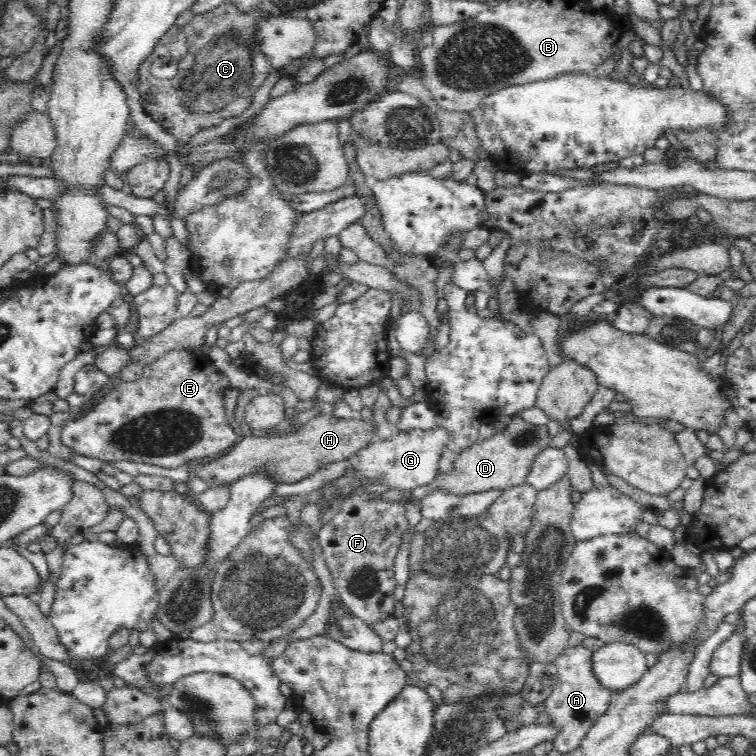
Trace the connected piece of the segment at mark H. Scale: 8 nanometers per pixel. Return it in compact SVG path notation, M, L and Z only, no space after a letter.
M367 414L353 415L351 419L334 417L334 415L316 415L301 428L285 437L241 436L231 448L220 456L199 460L189 465L190 472L196 473L207 483L208 487L224 486L236 482L243 476L256 471L268 471L270 477L281 483L295 483L308 478L318 468L340 460L352 458L364 446L376 439L377 426Z

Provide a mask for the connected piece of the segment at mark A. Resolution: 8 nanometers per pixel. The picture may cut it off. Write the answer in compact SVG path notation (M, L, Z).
M583 645L566 647L555 660L559 681L545 701L545 711L549 720L557 728L553 738L553 748L561 753L573 751L580 746L586 733L596 721L604 716L611 704L612 690L605 688L592 669L592 654Z

